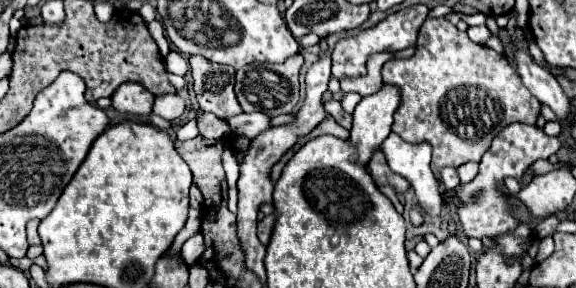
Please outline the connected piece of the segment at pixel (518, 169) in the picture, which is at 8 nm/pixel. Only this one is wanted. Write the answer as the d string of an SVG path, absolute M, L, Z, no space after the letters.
M512 123L504 127L494 139L490 149L480 159L480 171L470 183L460 183L454 191L454 205L456 205L456 217L460 223L460 229L466 237L498 237L504 233L512 233L520 221L512 215L508 195L500 191L506 177L520 179L528 165L540 157L550 157L560 149L560 139L546 135L536 125L524 125L524 123Z

